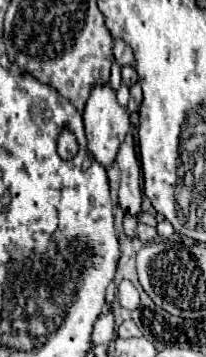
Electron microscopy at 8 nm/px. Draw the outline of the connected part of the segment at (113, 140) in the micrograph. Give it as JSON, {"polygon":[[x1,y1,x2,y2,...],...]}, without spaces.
{"polygon":[[101,84,101,86,93,86,91,96,85,104,83,110,83,120,85,120,85,134,87,134,87,148,91,152,91,156,109,170,109,166,115,162,119,146,123,144,127,132,131,130,129,124,129,114,125,108,121,108,115,100,115,92,109,88,109,84]]}

